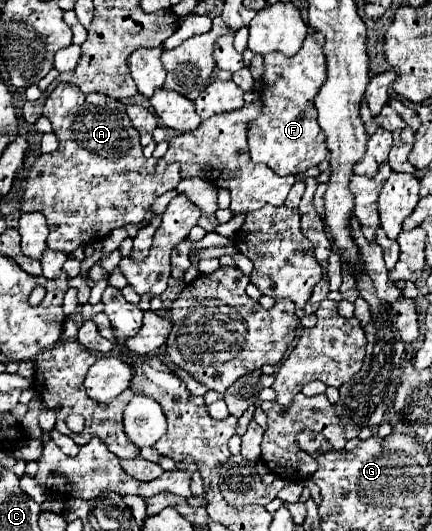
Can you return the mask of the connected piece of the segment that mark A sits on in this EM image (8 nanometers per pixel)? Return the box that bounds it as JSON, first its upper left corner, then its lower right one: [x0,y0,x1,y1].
[21,85,181,253]

